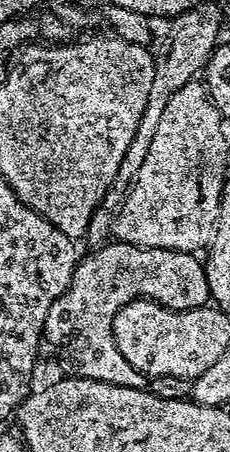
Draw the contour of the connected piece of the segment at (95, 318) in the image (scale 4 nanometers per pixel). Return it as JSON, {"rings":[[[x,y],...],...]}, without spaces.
{"rings":[[[122,242],[100,244],[80,259],[69,286],[49,306],[43,335],[55,347],[59,364],[69,376],[93,378],[113,386],[147,388],[148,377],[137,371],[117,350],[113,318],[117,310],[134,300],[152,300],[178,312],[202,308],[211,300],[207,270],[198,255],[164,248],[138,248]]]}

